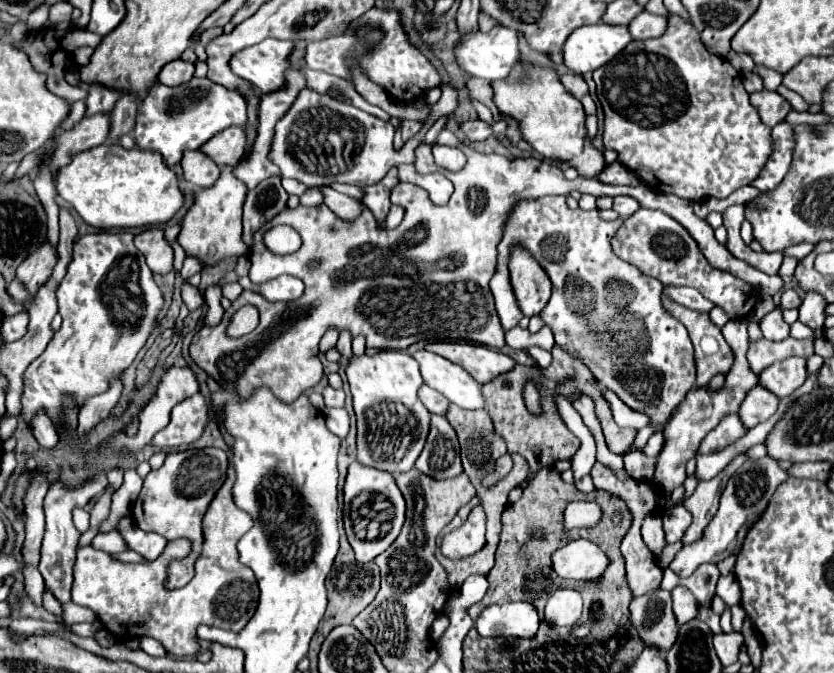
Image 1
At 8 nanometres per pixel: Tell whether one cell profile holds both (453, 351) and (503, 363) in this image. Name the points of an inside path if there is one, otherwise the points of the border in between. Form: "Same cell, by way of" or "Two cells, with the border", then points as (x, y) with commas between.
Same cell, by way of (477, 365)

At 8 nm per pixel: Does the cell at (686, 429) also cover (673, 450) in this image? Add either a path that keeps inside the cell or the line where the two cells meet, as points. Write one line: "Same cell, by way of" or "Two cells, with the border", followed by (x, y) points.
Same cell, by way of (683, 441)

